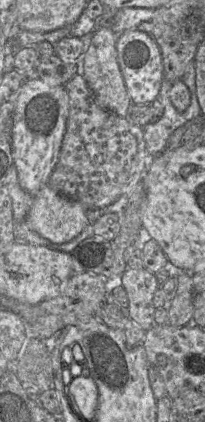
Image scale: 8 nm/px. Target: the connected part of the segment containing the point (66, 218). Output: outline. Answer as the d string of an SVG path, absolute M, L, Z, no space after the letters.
M46 185L33 195L27 224L47 241L62 244L74 239L88 225L87 211L81 203L60 195Z

